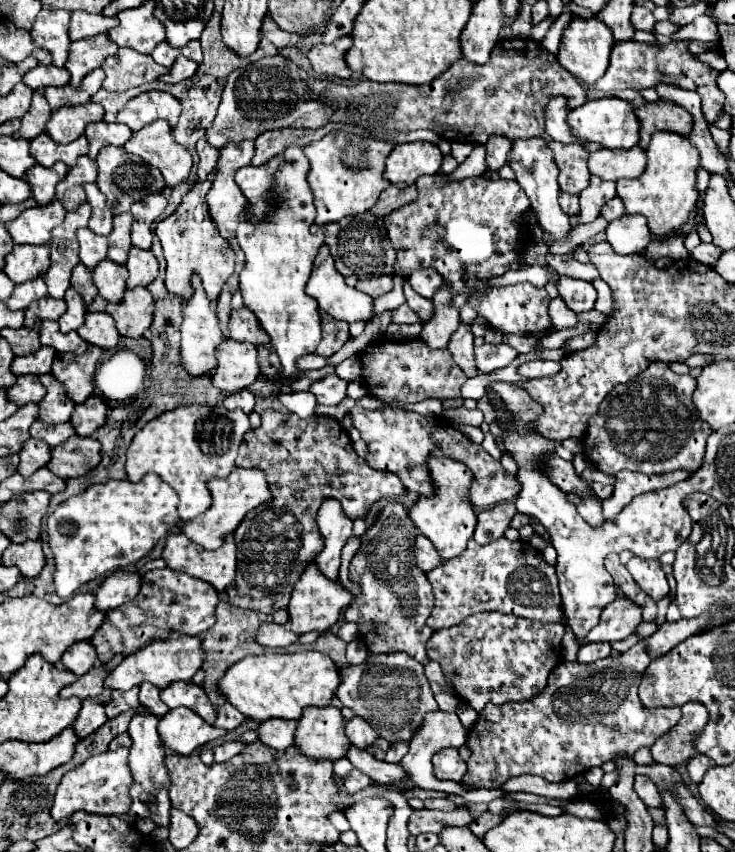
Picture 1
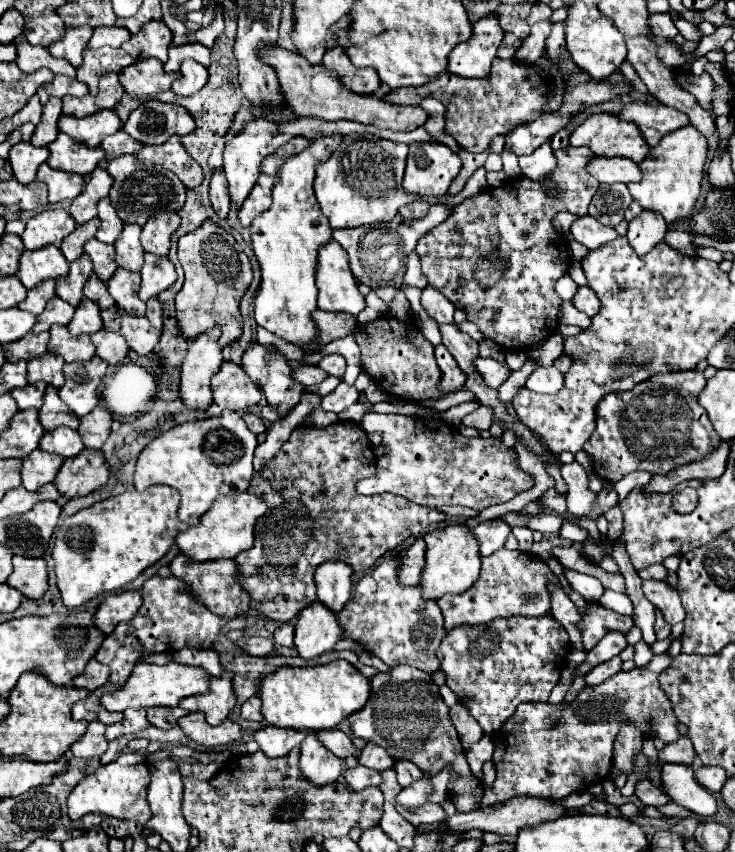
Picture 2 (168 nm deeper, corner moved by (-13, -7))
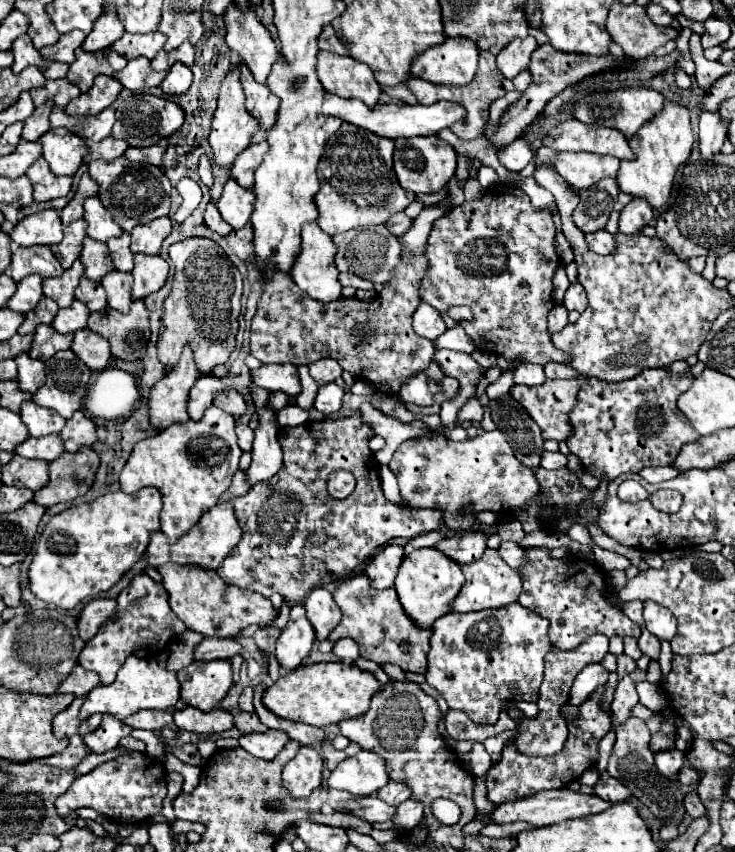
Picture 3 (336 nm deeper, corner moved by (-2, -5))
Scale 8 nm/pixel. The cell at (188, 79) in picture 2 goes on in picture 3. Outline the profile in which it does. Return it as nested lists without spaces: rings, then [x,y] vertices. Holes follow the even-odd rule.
[[[176,62],[168,76],[164,78],[164,82],[160,84],[160,88],[164,90],[164,94],[184,94],[192,84],[192,72],[188,66],[184,66],[182,62]]]

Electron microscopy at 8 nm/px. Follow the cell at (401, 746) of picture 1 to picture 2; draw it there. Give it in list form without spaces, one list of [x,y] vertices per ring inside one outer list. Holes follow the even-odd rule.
[[[399,760],[395,764],[395,772],[397,772],[397,782],[401,788],[409,788],[413,782],[423,778],[423,772],[419,772],[419,768],[415,768],[415,764],[411,764],[409,760]]]

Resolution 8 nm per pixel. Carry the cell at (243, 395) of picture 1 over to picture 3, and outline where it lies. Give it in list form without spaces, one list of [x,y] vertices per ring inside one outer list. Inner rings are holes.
[[[236,424],[236,434],[238,434],[238,446],[244,450],[244,452],[250,452],[252,450],[252,438],[254,438],[254,432],[248,424]]]

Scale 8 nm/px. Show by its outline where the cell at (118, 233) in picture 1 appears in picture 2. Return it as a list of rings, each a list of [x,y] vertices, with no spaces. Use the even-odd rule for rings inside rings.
[[[127,224],[115,242],[117,248],[117,264],[125,270],[137,272],[143,266],[143,246],[139,242],[139,232],[141,228],[137,224]]]

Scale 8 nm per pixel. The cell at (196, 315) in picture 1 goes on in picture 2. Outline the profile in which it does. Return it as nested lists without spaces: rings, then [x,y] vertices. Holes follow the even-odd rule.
[[[213,328],[189,342],[179,382],[179,398],[189,410],[205,410],[211,404],[211,376],[215,376],[223,364],[217,344],[219,336],[221,330]]]

